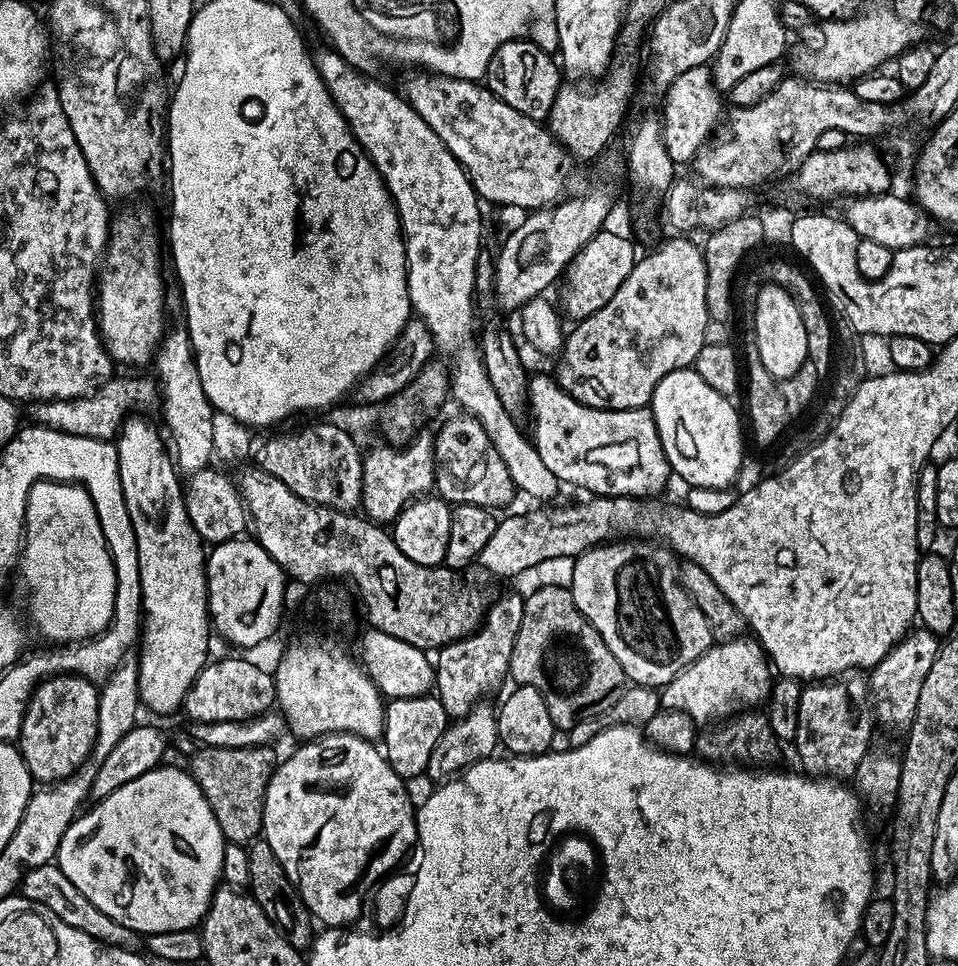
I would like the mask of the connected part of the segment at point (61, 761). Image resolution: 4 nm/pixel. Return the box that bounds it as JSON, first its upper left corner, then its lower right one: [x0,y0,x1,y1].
[18,674,99,785]

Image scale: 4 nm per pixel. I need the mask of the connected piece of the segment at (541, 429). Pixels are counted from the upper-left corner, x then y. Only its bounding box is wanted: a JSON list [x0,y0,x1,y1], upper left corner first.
[528,375,670,498]

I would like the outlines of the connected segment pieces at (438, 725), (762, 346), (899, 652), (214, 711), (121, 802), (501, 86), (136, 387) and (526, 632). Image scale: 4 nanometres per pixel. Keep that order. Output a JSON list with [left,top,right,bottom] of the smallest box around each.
[[382,694,450,782],[752,282,809,380],[870,626,940,730],[183,660,276,722],[54,767,226,938],[486,38,562,121],[32,378,158,440],[508,584,626,729]]

